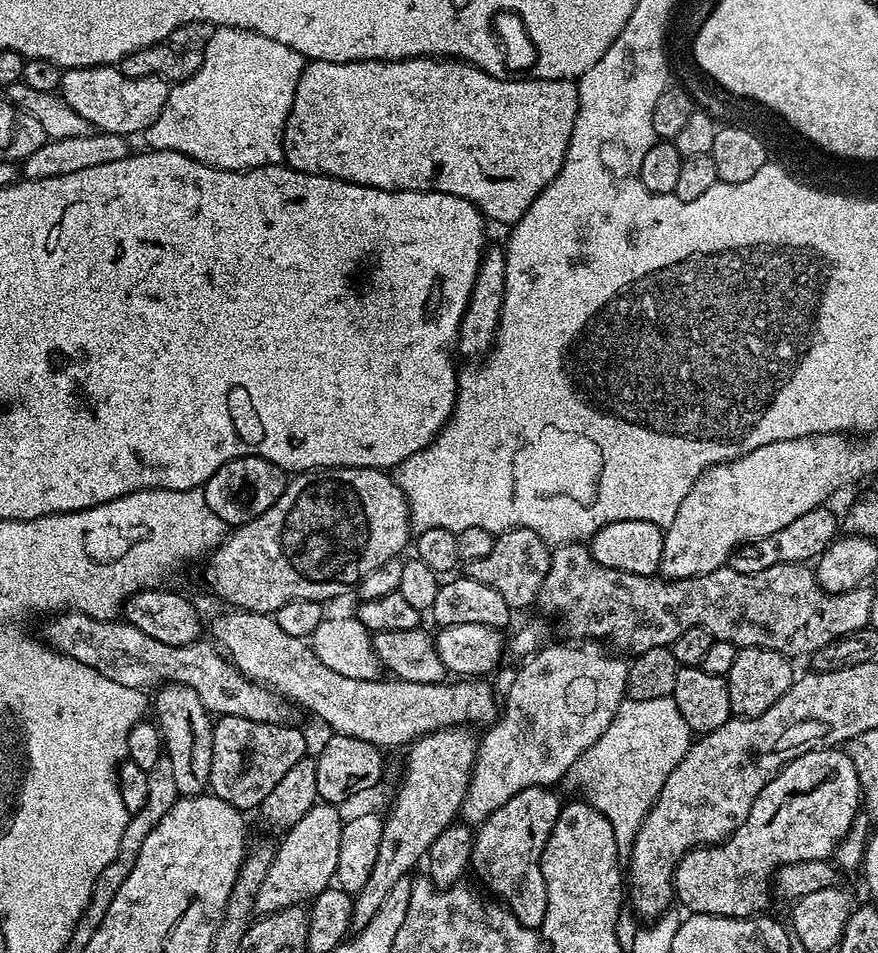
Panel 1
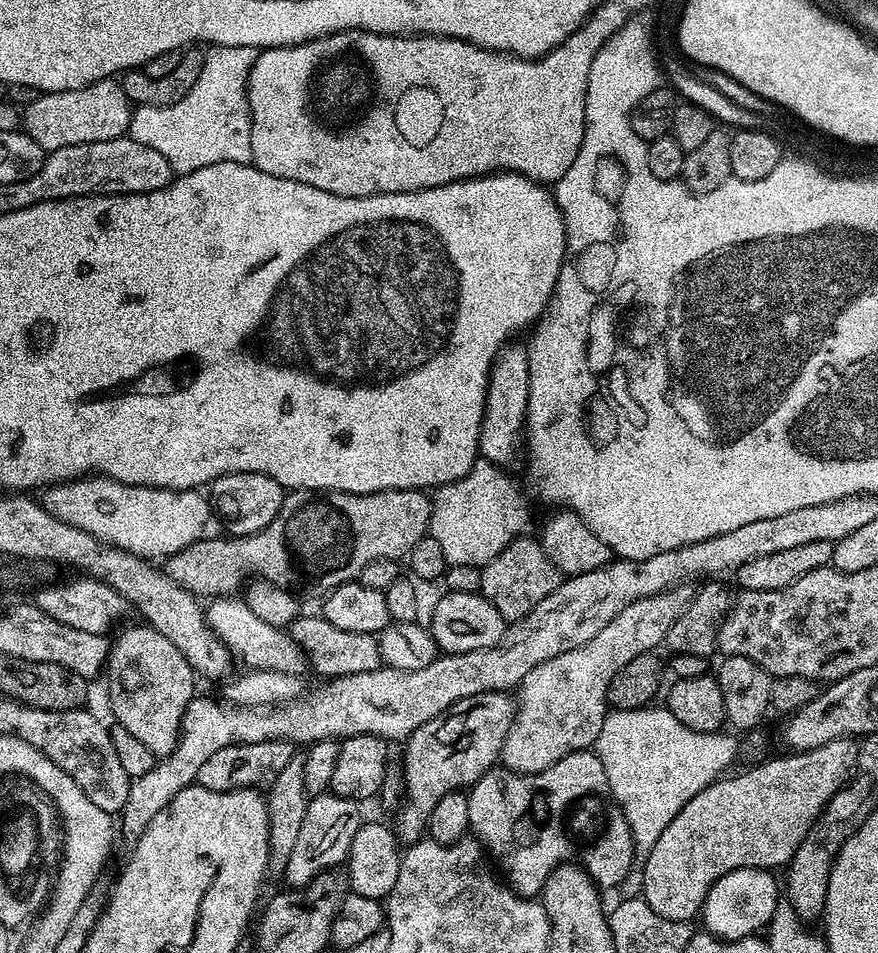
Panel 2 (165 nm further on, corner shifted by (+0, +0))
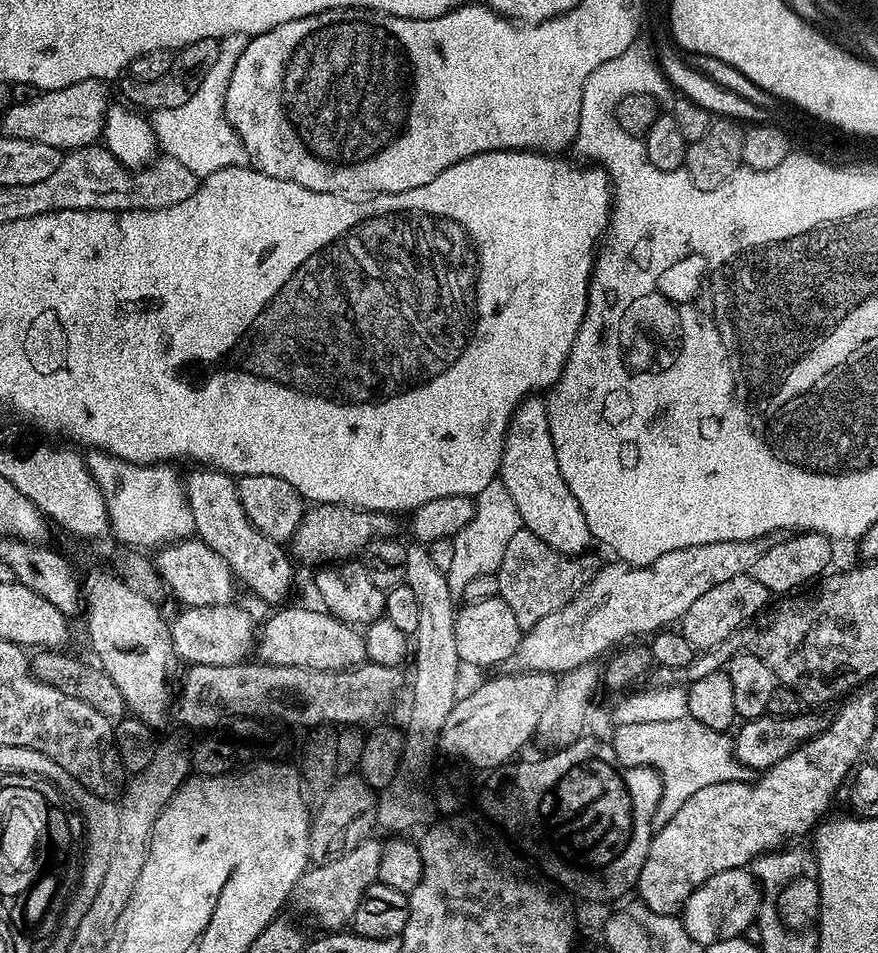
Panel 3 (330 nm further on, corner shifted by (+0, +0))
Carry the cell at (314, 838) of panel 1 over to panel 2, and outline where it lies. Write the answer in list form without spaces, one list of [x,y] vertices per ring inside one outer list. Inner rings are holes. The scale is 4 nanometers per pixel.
[[[316,794],[309,799],[306,819],[298,833],[298,842],[290,853],[290,862],[286,862],[283,879],[289,880],[292,888],[303,888],[320,872],[343,865],[348,858],[350,842],[358,834],[362,817],[361,805],[335,794]]]

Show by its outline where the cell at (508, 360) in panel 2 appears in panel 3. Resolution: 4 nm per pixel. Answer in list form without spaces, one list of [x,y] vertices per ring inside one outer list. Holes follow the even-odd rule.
[[[525,398],[512,413],[508,435],[500,459],[499,483],[510,494],[520,515],[520,523],[542,538],[555,552],[580,554],[587,544],[593,543],[590,526],[586,526],[584,511],[578,506],[574,494],[566,486],[560,473],[554,442],[548,425],[546,404],[540,398]]]

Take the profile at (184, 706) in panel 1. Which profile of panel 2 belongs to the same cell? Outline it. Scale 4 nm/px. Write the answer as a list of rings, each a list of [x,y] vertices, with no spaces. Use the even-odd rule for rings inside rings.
[[[139,623],[126,629],[111,645],[106,665],[108,696],[112,699],[115,723],[126,726],[157,758],[163,758],[178,742],[184,711],[197,691],[197,677],[170,638],[158,634],[147,623]]]

